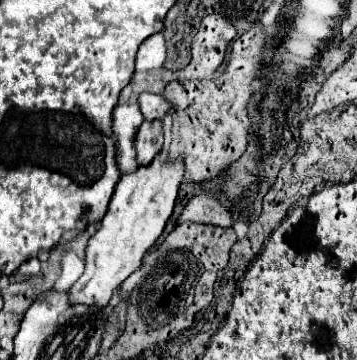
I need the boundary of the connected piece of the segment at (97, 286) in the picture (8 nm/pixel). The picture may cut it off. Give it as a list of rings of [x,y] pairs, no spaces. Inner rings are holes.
[[[160,154],[148,164],[138,166],[134,172],[122,174],[116,190],[112,194],[108,212],[98,226],[96,234],[88,242],[86,250],[86,270],[80,280],[70,288],[72,304],[96,304],[106,306],[112,290],[120,286],[140,264],[148,248],[160,238],[178,198],[180,184],[184,180],[186,164],[182,158],[160,160]]]

